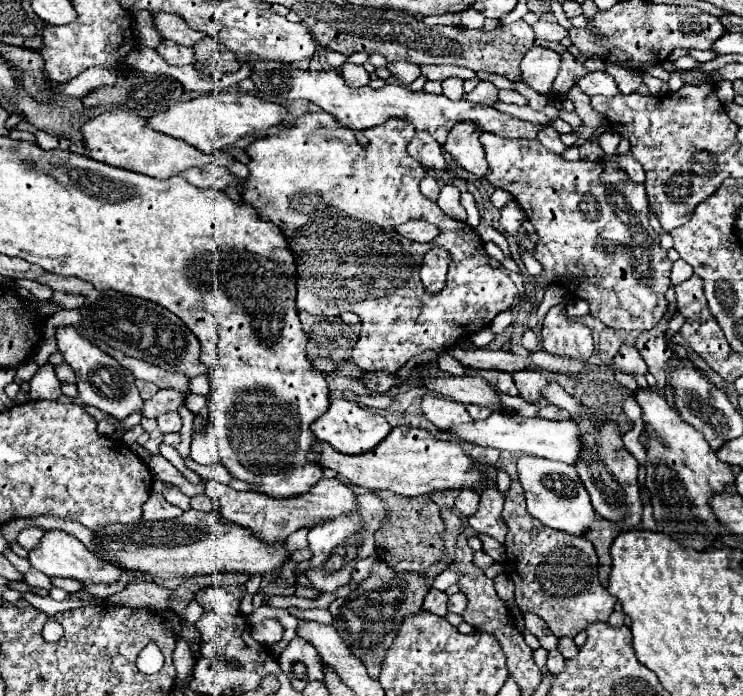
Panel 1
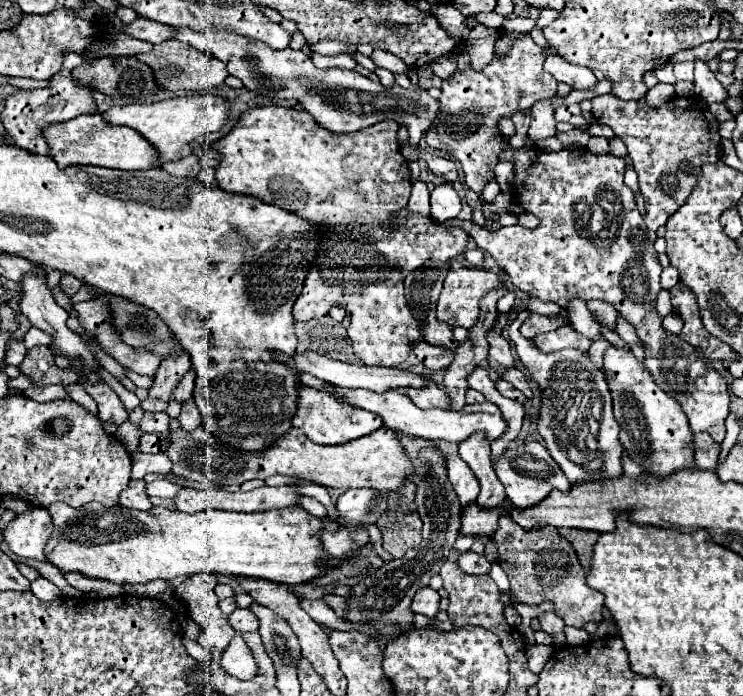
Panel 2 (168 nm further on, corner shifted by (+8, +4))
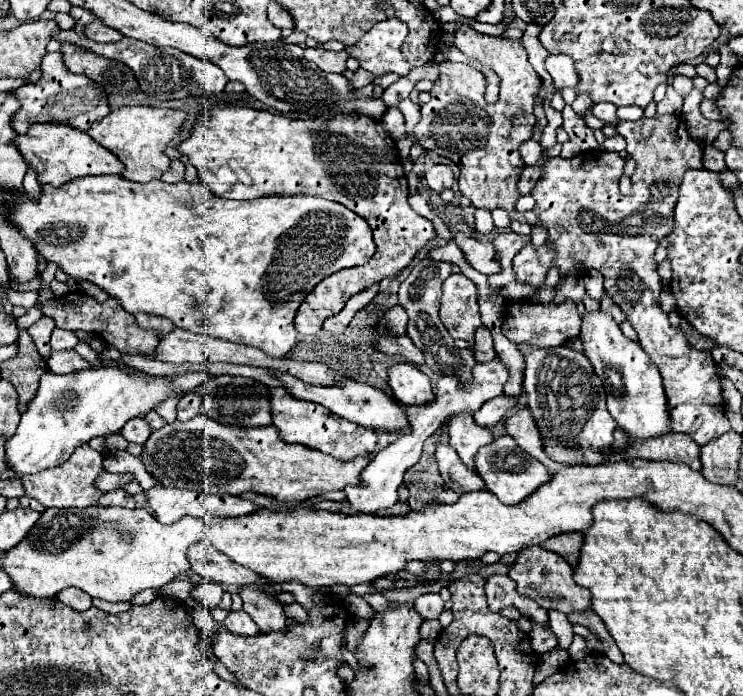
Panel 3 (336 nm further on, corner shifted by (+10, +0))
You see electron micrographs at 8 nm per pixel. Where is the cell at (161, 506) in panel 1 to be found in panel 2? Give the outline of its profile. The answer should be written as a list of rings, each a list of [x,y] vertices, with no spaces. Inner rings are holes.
[[[130,480],[128,488],[124,492],[120,492],[120,506],[136,508],[136,510],[150,510],[152,504],[150,504],[144,488],[146,488],[144,480]]]

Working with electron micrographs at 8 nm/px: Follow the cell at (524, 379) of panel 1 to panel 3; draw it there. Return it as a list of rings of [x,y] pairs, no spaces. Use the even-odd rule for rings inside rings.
[[[480,326],[476,332],[476,340],[474,340],[474,356],[480,364],[492,362],[498,358],[496,350],[494,350],[494,342],[492,342],[492,334],[486,326]]]

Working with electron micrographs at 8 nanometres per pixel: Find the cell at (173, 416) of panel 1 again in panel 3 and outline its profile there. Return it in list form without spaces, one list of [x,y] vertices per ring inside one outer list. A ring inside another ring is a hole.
[[[132,418],[124,424],[122,428],[122,436],[128,440],[128,442],[136,442],[136,444],[144,444],[152,434],[152,428],[150,424],[144,420],[144,418]]]

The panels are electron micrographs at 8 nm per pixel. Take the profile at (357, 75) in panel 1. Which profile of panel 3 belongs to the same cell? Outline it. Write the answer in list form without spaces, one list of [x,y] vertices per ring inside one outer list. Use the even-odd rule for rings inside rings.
[[[306,48],[304,50],[304,58],[314,62],[320,70],[324,72],[344,72],[346,70],[346,60],[348,60],[348,52],[328,52],[322,48]]]

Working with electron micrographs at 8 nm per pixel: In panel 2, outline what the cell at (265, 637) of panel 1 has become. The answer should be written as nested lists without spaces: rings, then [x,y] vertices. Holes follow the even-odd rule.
[[[234,610],[230,616],[228,616],[232,628],[240,634],[240,632],[256,632],[258,630],[258,620],[252,612],[248,610]]]

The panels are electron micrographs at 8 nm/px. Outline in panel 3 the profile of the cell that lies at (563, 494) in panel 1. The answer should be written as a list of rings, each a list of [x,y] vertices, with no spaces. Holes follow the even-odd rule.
[[[512,436],[496,438],[492,444],[482,448],[482,452],[478,452],[478,458],[474,462],[476,462],[476,472],[486,482],[486,488],[492,494],[496,494],[498,500],[504,504],[520,504],[542,484],[552,480],[552,474],[548,474],[548,468],[528,452],[520,450]]]

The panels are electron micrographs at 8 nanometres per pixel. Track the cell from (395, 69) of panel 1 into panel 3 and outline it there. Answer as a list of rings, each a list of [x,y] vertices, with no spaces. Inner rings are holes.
[[[388,18],[378,22],[356,46],[346,48],[346,52],[352,58],[358,58],[360,66],[370,70],[374,76],[384,76],[388,72],[406,76],[410,72],[410,64],[406,64],[400,52],[406,32],[406,24],[396,18]]]

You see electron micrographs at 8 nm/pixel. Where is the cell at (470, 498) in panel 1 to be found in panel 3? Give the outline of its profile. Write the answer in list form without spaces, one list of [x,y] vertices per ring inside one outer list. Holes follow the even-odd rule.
[[[440,444],[436,452],[436,460],[438,460],[438,470],[442,472],[446,486],[452,488],[458,496],[486,488],[482,478],[474,470],[470,470],[466,464],[462,464],[454,448]]]

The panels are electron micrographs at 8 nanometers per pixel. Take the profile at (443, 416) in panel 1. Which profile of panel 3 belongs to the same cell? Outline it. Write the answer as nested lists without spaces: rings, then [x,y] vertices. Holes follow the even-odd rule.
[[[394,364],[388,370],[388,384],[396,400],[406,406],[422,406],[434,400],[428,376],[414,364]]]

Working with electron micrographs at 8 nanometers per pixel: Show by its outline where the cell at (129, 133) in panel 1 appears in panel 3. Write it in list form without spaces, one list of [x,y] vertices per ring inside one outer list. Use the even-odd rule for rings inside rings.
[[[32,124],[26,136],[16,138],[16,144],[28,166],[38,172],[40,184],[62,186],[80,176],[124,172],[124,164],[118,156],[114,156],[114,152],[94,142],[84,130],[72,128],[68,124]]]

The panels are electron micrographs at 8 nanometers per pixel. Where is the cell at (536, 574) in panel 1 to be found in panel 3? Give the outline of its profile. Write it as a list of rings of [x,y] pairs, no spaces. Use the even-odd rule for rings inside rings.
[[[530,546],[520,550],[516,556],[518,558],[514,564],[510,564],[508,576],[516,582],[518,594],[532,598],[546,610],[558,610],[564,614],[592,610],[592,594],[588,588],[582,588],[574,582],[574,570],[560,554],[544,550],[540,546]]]

